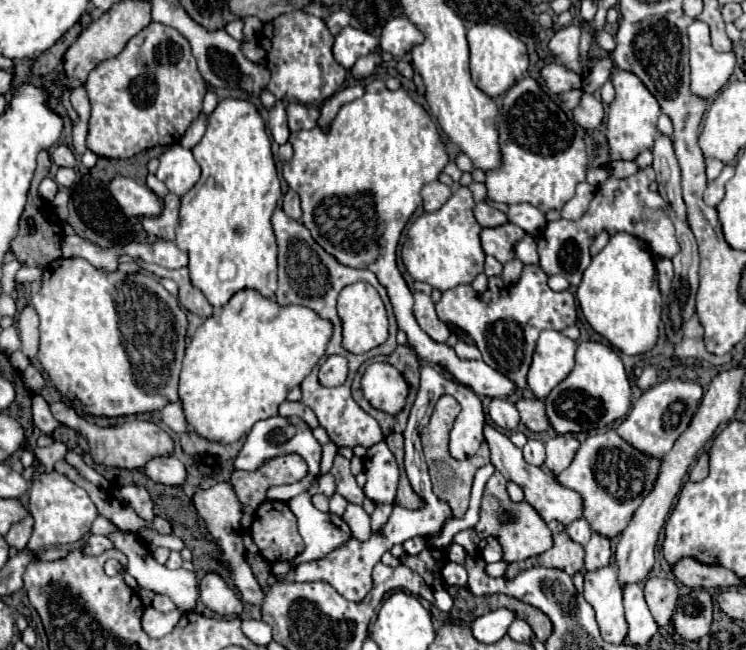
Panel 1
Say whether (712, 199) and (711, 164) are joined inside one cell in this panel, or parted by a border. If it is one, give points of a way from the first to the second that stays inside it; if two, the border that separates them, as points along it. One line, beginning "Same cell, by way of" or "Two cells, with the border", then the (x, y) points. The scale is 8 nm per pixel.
Two cells, with the border (707, 181), (713, 181), (714, 179), (716, 179), (716, 177), (718, 177), (718, 175), (720, 175), (720, 173), (725, 169), (726, 165)

